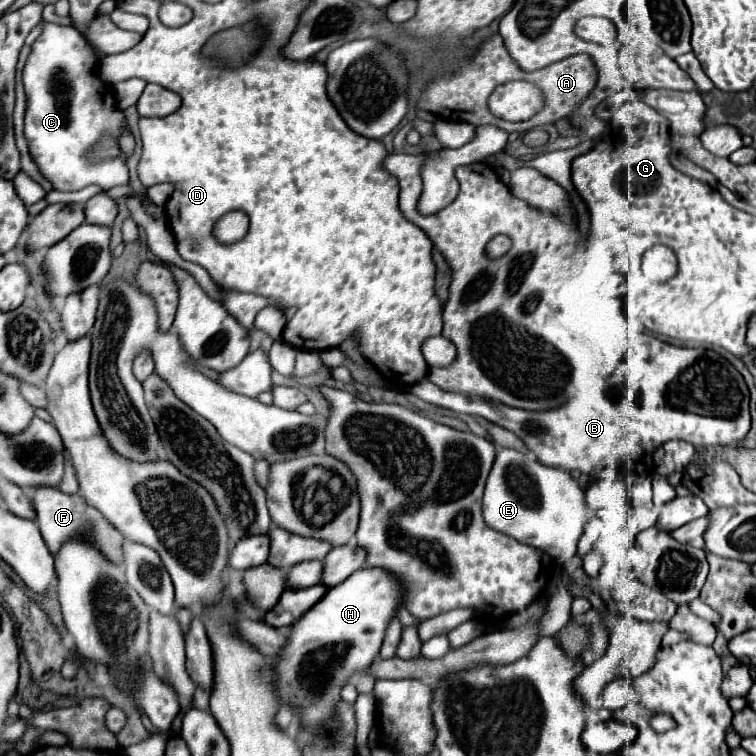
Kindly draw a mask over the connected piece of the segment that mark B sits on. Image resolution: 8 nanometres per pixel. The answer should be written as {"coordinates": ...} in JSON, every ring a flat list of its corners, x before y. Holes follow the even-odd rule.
{"coordinates":[[390,154,384,160,384,168,400,180,402,214,430,236,434,246,446,256,454,270,450,298,444,306,442,334,446,338,434,336,424,342,424,359,427,362,440,359,437,357,439,354,446,354,446,363,450,363,450,366,430,368,430,374,426,376,428,380,410,386,412,394,428,404,442,406,452,412,482,416,494,424,500,424,502,428,514,432,538,458,538,462,562,468,566,472,580,470,582,474,590,476,598,476,600,470,608,466,620,466,624,462,642,464,644,472,648,470,648,456,652,456,660,444,674,438,686,440,698,448,714,444,736,444,746,436,750,430,750,392,742,374,726,358,708,348,682,348,662,342,654,336,648,336,648,340,641,346,639,324,642,322,638,314,624,313,627,312,627,305,625,303,623,310,623,299,616,296,616,291,590,289,600,284,603,275,614,272,616,256,606,240,597,236,596,247,593,247,591,253,586,253,588,240,580,234,574,216,564,218,558,212,550,214,528,206,524,200,510,194,508,186,486,162,458,166,456,178,460,182,460,192,456,200,442,208,442,212,422,216,416,210,416,204,422,192,420,170,424,162,424,154],[498,234,508,236,512,240,512,248,508,254,492,260,486,254,486,244],[610,297,616,297,616,309,607,309,605,300]]}

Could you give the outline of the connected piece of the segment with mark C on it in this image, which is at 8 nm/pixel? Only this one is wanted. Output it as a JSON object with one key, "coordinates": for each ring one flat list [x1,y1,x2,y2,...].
{"coordinates":[[44,24,44,32,40,38,32,44,32,54,24,66,24,88,28,98,28,110,26,110,26,124,24,124,24,136,30,148,30,156,34,158,40,174,52,184,54,190,60,192,74,192,82,190,84,186,96,184,102,190,110,190,114,186,126,186,128,184,128,168,122,158,104,160,104,162,90,162,84,158,84,152,98,142,98,138,104,132,120,132,118,126,124,122,124,114,116,106,114,88,112,84,102,82,94,72,94,52,88,48,82,34,78,34,72,26,60,26,60,24]]}

